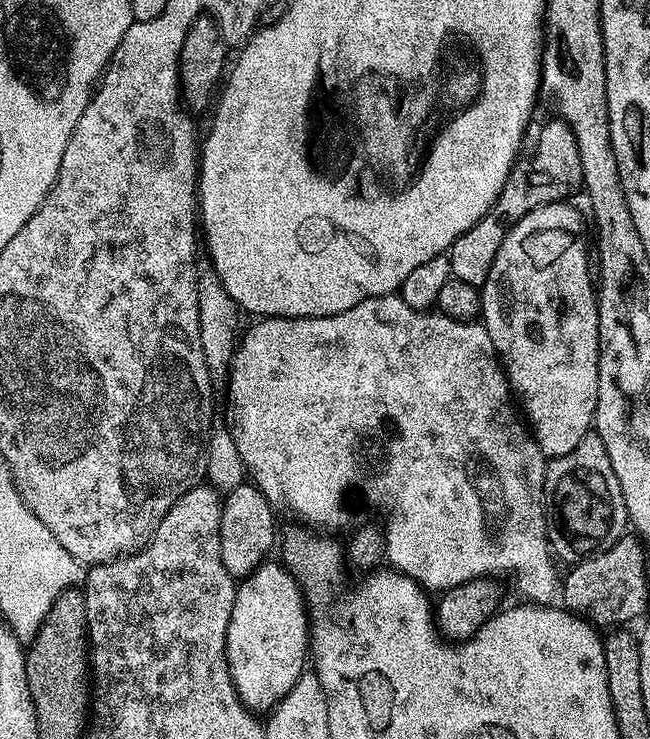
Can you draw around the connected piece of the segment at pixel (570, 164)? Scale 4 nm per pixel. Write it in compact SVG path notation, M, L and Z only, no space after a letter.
M551 119L540 124L538 142L530 148L532 156L525 155L512 165L491 210L477 224L470 226L470 230L466 230L466 234L458 237L448 249L446 255L455 279L470 282L470 286L478 289L483 288L486 278L490 278L490 266L494 266L498 246L502 246L502 238L506 238L508 229L523 216L530 214L530 210L563 201L567 192L572 192L575 188L577 191L581 187L582 166L578 158L578 142L566 121Z

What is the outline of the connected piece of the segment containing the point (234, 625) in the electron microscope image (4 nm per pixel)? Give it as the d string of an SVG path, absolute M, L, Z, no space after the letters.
M272 563L259 564L250 575L237 583L234 610L230 614L230 626L226 630L228 673L236 687L238 698L253 714L271 712L282 697L290 694L290 686L294 686L294 682L298 682L298 678L306 671L306 661L310 656L310 621L304 593L283 563Z

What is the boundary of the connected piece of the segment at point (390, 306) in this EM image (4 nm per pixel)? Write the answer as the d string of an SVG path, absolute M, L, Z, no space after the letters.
M393 294L366 298L358 302L358 306L350 306L350 310L342 310L342 314L270 316L257 319L253 324L256 325L248 333L245 331L239 337L232 355L231 367L226 377L228 401L224 404L223 423L234 438L245 473L257 490L272 503L277 513L293 512L300 516L301 525L311 526L316 530L344 528L352 520L344 505L344 495L360 488L366 503L381 508L388 515L382 520L387 563L392 563L389 565L395 571L409 576L415 584L429 593L443 594L449 588L462 586L471 580L516 576L516 588L524 595L521 597L525 601L547 605L551 601L548 599L557 595L558 572L556 576L548 543L550 528L546 523L544 510L546 457L514 407L502 361L497 356L483 323L455 320L449 316L441 316L436 310L411 308L402 297Z

